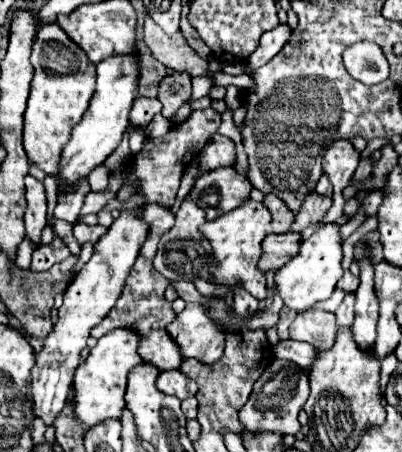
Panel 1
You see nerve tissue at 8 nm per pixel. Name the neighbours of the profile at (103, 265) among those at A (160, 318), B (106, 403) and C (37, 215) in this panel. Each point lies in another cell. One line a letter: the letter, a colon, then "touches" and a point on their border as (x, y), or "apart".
A: touches (130, 268)
B: touches (73, 375)
C: apart

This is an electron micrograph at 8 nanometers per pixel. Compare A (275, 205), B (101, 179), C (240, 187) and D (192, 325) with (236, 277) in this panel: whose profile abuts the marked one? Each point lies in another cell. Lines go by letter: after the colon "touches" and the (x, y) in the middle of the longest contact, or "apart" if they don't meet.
A: touches (269, 214)
B: apart
C: touches (227, 211)
D: apart

